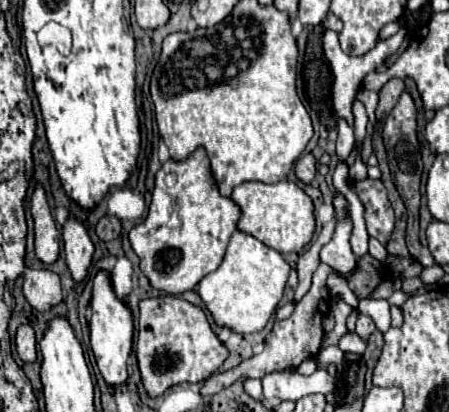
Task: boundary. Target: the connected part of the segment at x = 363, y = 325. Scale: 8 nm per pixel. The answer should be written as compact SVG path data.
M359 315L357 317L357 329L355 329L355 333L367 343L367 339L375 333L375 325L373 325L373 319L371 317L367 317L367 315Z

